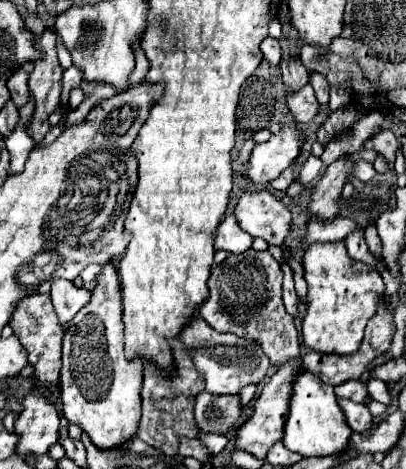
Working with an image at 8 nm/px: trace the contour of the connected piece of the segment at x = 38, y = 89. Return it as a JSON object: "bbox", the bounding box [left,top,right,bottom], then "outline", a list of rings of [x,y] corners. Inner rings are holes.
{"bbox":[28,27,64,143],"outline":[[[46,27],[46,31],[36,37],[34,45],[42,51],[42,59],[34,63],[34,71],[30,73],[28,87],[36,99],[34,119],[30,123],[30,135],[36,143],[50,131],[48,115],[58,107],[62,93],[62,73],[64,69],[58,63],[56,53],[56,33]]]}

